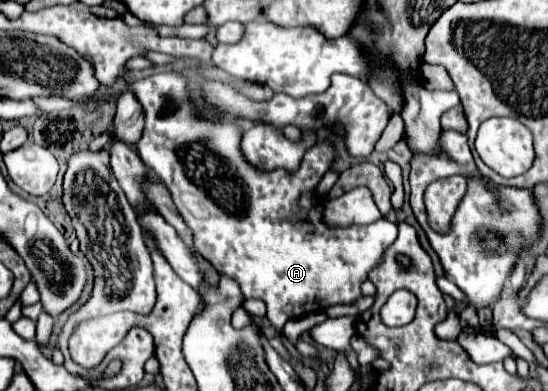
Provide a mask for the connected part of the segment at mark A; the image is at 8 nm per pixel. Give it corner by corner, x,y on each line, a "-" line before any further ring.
182,73
150,75
128,85
128,89
134,91
146,113
144,135
136,145
140,147
140,157
170,189
178,213
194,231
198,253
208,259
218,273
236,279
246,299
262,299
268,309
266,317
276,329
282,329
288,319
300,319
332,305
352,305
362,297
360,285
366,281
366,273
378,265
386,247
396,239
398,229
384,217
372,225
332,227
324,223
324,201
318,197
316,187
336,159
332,139
308,149
296,171
256,171
256,167
248,167
244,155
240,155
242,129
236,123
238,119
232,115
216,119
198,115

